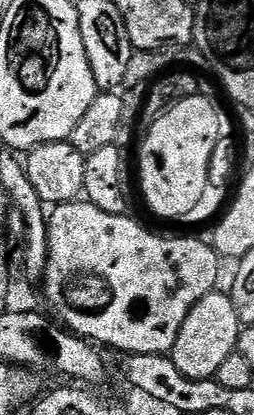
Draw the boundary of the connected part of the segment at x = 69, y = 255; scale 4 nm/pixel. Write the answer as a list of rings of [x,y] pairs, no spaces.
[[[77,201],[75,203],[58,203],[51,208],[47,216],[48,221],[48,268],[44,274],[42,290],[48,298],[48,303],[52,306],[51,314],[63,326],[67,327],[73,335],[80,336],[81,339],[89,340],[101,348],[109,349],[113,347],[119,353],[129,355],[141,355],[142,353],[154,353],[155,355],[168,355],[172,350],[174,341],[178,341],[178,333],[182,329],[182,321],[186,321],[186,313],[202,301],[211,291],[217,290],[220,279],[221,256],[217,255],[215,246],[211,242],[203,243],[200,239],[167,239],[164,235],[155,235],[152,231],[147,231],[140,223],[135,223],[128,215],[115,215],[106,213],[98,209],[93,203],[87,201]]]

